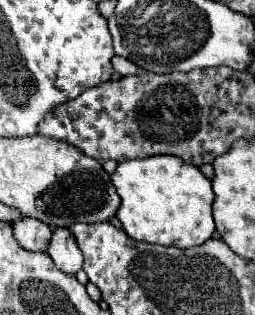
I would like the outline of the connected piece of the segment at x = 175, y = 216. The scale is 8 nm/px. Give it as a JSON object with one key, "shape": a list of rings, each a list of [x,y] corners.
{"shape":[[[153,155],[119,163],[113,173],[113,185],[121,197],[117,219],[125,233],[135,241],[147,241],[173,247],[195,247],[211,239],[215,223],[211,203],[215,199],[211,181],[195,167],[173,155]]]}

